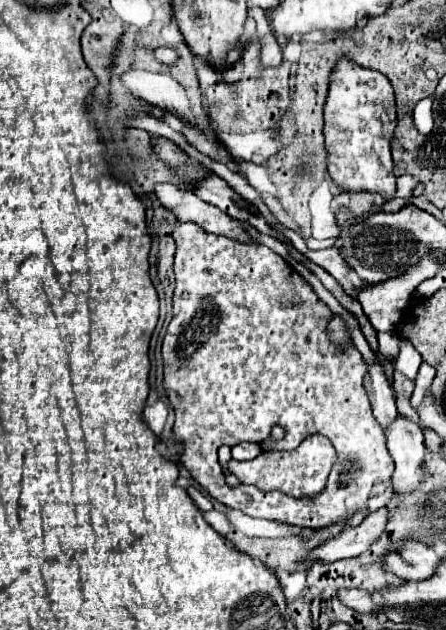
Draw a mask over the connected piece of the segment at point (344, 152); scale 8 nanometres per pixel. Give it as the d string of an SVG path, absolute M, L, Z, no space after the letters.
M340 60L330 78L330 92L324 106L326 164L332 182L344 192L372 192L384 198L396 198L396 176L390 156L390 142L396 128L394 92L388 78L366 70L350 60Z

